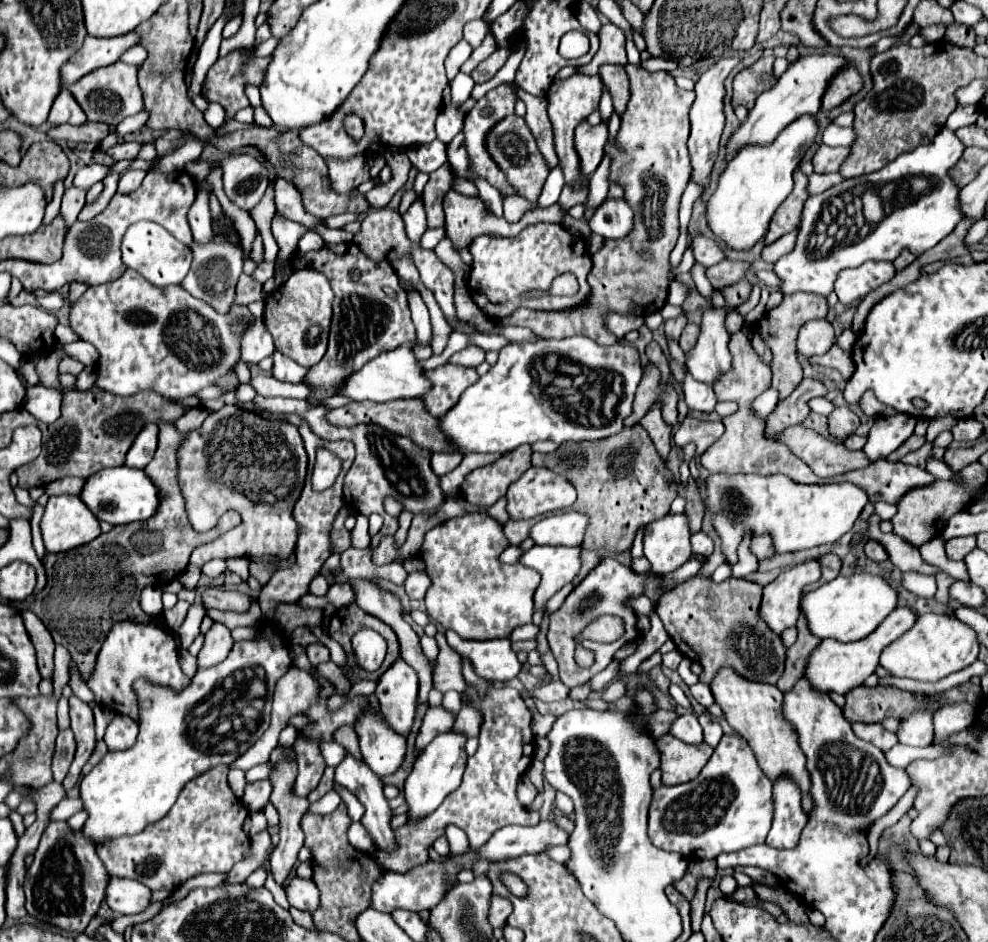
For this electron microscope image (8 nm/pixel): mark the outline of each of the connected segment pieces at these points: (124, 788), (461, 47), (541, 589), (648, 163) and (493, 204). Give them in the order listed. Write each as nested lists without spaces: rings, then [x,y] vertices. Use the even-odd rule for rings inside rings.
[[[262,623],[258,635],[254,639],[234,643],[230,655],[222,663],[210,669],[198,669],[192,677],[192,683],[182,693],[170,693],[170,689],[152,687],[148,681],[136,681],[134,689],[138,693],[140,705],[138,739],[130,749],[108,751],[104,759],[88,775],[84,775],[80,783],[80,799],[84,803],[88,819],[82,827],[82,835],[94,845],[122,835],[136,835],[148,825],[160,821],[170,811],[182,787],[198,775],[198,771],[194,769],[194,761],[198,757],[208,757],[210,767],[218,763],[232,765],[270,727],[274,685],[290,669],[290,665],[292,659],[284,633],[274,631],[274,625]]]
[[[462,39],[456,47],[450,49],[448,57],[446,57],[446,77],[452,81],[456,77],[456,73],[460,71],[460,65],[470,57],[472,47]]]
[[[534,545],[524,551],[520,563],[536,569],[542,579],[534,593],[536,609],[544,609],[548,599],[574,579],[580,569],[580,547],[550,547]]]
[[[626,65],[626,73],[630,77],[630,101],[626,105],[626,111],[622,113],[622,125],[614,141],[606,141],[604,153],[610,157],[610,183],[618,183],[624,189],[624,197],[630,203],[634,211],[634,227],[632,231],[622,239],[606,239],[600,253],[594,253],[594,267],[588,275],[590,293],[584,303],[562,309],[562,311],[532,311],[532,309],[516,309],[512,315],[496,319],[496,325],[520,325],[532,329],[540,337],[550,339],[562,339],[572,335],[586,335],[594,339],[598,345],[613,345],[618,338],[610,333],[604,325],[604,317],[608,313],[620,313],[620,315],[634,315],[644,317],[648,313],[654,313],[664,307],[668,297],[668,271],[670,271],[670,253],[678,241],[680,235],[680,223],[678,223],[678,207],[680,197],[692,177],[692,163],[688,153],[688,135],[690,135],[690,105],[694,101],[694,91],[684,91],[674,83],[674,77],[666,71],[648,73],[642,67]]]
[[[474,179],[474,185],[476,185],[478,195],[482,197],[482,201],[486,201],[488,207],[490,207],[496,215],[502,215],[502,213],[504,213],[504,211],[502,211],[502,201],[504,201],[504,199],[502,199],[500,191],[496,191],[494,185],[484,183],[484,179]]]

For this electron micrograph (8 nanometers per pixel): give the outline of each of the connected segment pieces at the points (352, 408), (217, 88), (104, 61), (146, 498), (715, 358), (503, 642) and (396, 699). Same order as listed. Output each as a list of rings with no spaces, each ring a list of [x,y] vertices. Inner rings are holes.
[[[394,399],[394,401],[384,401],[384,403],[374,403],[374,401],[352,401],[344,407],[338,409],[330,409],[326,413],[328,423],[332,425],[340,425],[340,427],[352,427],[352,425],[360,425],[360,423],[374,423],[380,425],[392,433],[398,435],[408,435],[416,445],[428,449],[428,451],[444,451],[442,449],[442,437],[434,437],[434,417],[430,417],[430,413],[426,413],[422,401],[418,399]]]
[[[234,51],[220,57],[208,71],[204,87],[208,91],[208,101],[216,101],[224,107],[226,117],[234,117],[238,109],[248,107],[248,97],[244,95],[244,83],[262,83],[262,73],[266,71],[268,59],[252,59],[246,65],[242,61],[248,57],[246,51]]]
[[[128,33],[122,37],[110,37],[110,39],[98,39],[98,37],[86,37],[82,47],[62,65],[60,79],[62,85],[68,87],[88,75],[90,71],[98,67],[106,67],[118,61],[118,57],[132,45],[136,45],[138,35]]]
[[[122,465],[100,469],[98,473],[90,475],[84,483],[80,499],[96,515],[98,521],[108,521],[110,525],[124,525],[132,521],[144,521],[146,517],[154,515],[154,509],[158,507],[158,487],[144,475],[144,471]]]
[[[724,309],[706,311],[698,343],[690,353],[686,353],[686,365],[694,379],[714,385],[720,375],[732,371],[728,341],[730,335],[724,327]]]
[[[446,631],[448,645],[468,659],[474,673],[486,681],[510,681],[520,673],[520,661],[508,639],[464,641],[454,631]]]
[[[398,657],[378,679],[376,697],[380,701],[386,721],[404,737],[412,727],[412,719],[416,713],[416,695],[416,671],[406,661],[402,661],[402,657]]]

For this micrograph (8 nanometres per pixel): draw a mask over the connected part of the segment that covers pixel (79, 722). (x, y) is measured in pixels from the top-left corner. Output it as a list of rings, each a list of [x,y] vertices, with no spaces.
[[[70,697],[70,729],[76,735],[78,747],[76,747],[76,757],[70,765],[70,771],[64,779],[64,789],[72,789],[78,779],[80,779],[80,771],[86,765],[86,761],[90,759],[94,745],[96,745],[96,737],[94,737],[94,717],[92,717],[92,709],[80,701],[78,697]]]

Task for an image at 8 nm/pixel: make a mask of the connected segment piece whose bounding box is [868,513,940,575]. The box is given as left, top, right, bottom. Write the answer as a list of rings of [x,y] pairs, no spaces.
[[[876,513],[870,515],[870,519],[868,519],[868,539],[878,541],[886,549],[888,559],[894,563],[894,567],[898,567],[900,571],[920,571],[920,573],[926,573],[926,575],[940,573],[938,567],[922,561],[916,547],[902,541],[898,535],[884,535],[878,527],[878,521],[880,521],[880,517]]]

